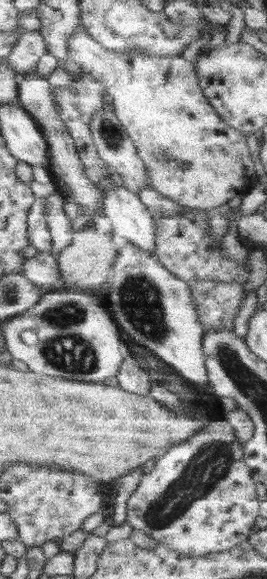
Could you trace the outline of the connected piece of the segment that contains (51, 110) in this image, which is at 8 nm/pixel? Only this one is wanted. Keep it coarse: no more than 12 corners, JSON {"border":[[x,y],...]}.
{"border":[[36,72],[18,84],[19,104],[45,133],[67,201],[93,219],[104,207],[85,174],[54,88]]}

